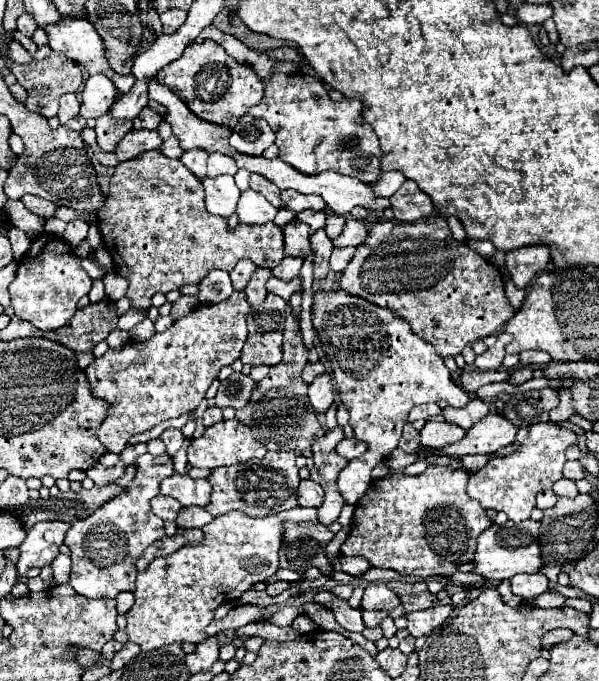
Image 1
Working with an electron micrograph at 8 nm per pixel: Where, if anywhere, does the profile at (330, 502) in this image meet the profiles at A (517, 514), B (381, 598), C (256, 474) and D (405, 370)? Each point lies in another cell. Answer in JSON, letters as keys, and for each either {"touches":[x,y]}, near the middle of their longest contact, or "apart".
{"A":"apart","B":"apart","C":"apart","D":{"touches":[341,496]}}

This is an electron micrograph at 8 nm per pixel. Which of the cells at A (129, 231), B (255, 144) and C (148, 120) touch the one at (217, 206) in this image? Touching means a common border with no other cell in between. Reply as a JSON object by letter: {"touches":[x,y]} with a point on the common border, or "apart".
{"A":{"touches":[205,204]},"B":"apart","C":"apart"}

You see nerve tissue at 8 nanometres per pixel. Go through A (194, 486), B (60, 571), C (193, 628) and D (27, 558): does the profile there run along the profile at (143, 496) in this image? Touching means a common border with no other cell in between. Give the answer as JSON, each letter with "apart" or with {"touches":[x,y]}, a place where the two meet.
{"A":{"touches":[162,480]},"B":{"touches":[70,569]},"C":{"touches":[135,581]},"D":{"touches":[66,533]}}

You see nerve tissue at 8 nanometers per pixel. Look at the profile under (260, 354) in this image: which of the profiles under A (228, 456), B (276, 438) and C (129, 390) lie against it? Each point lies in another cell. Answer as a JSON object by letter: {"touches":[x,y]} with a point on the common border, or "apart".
{"A":"apart","B":{"touches":[283,336]},"C":{"touches":[247,333]}}

